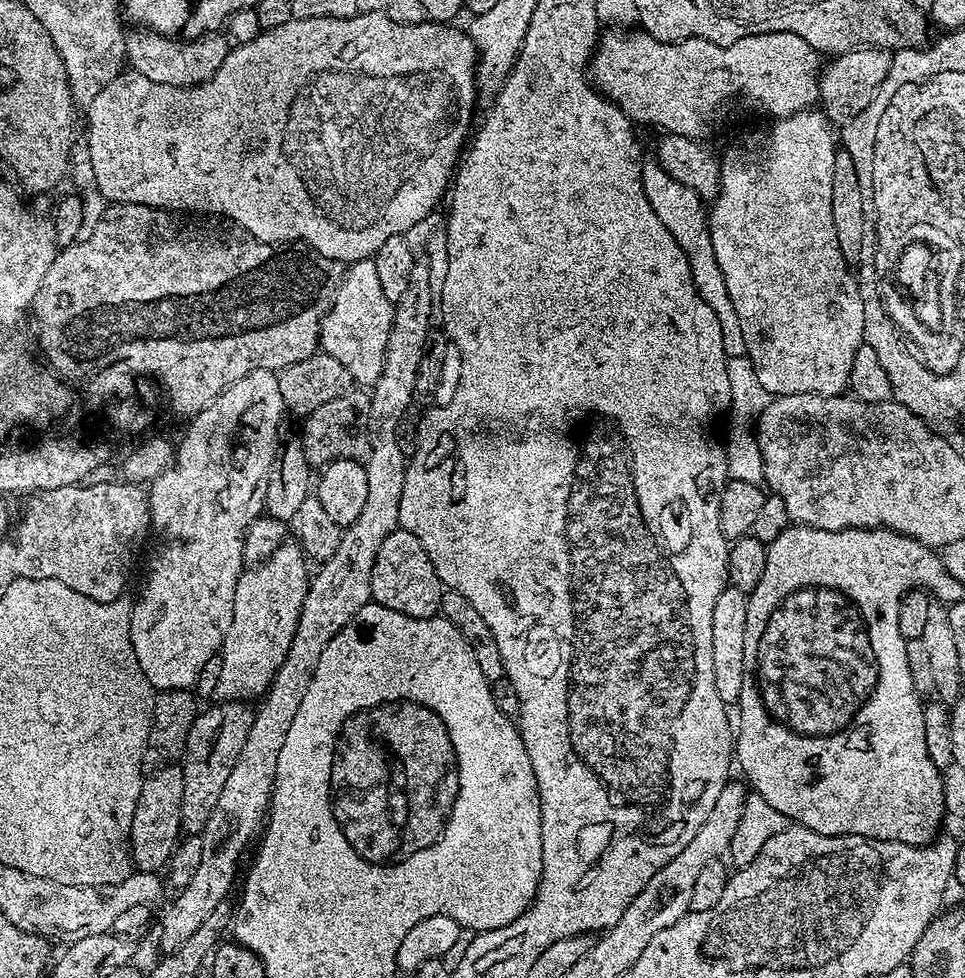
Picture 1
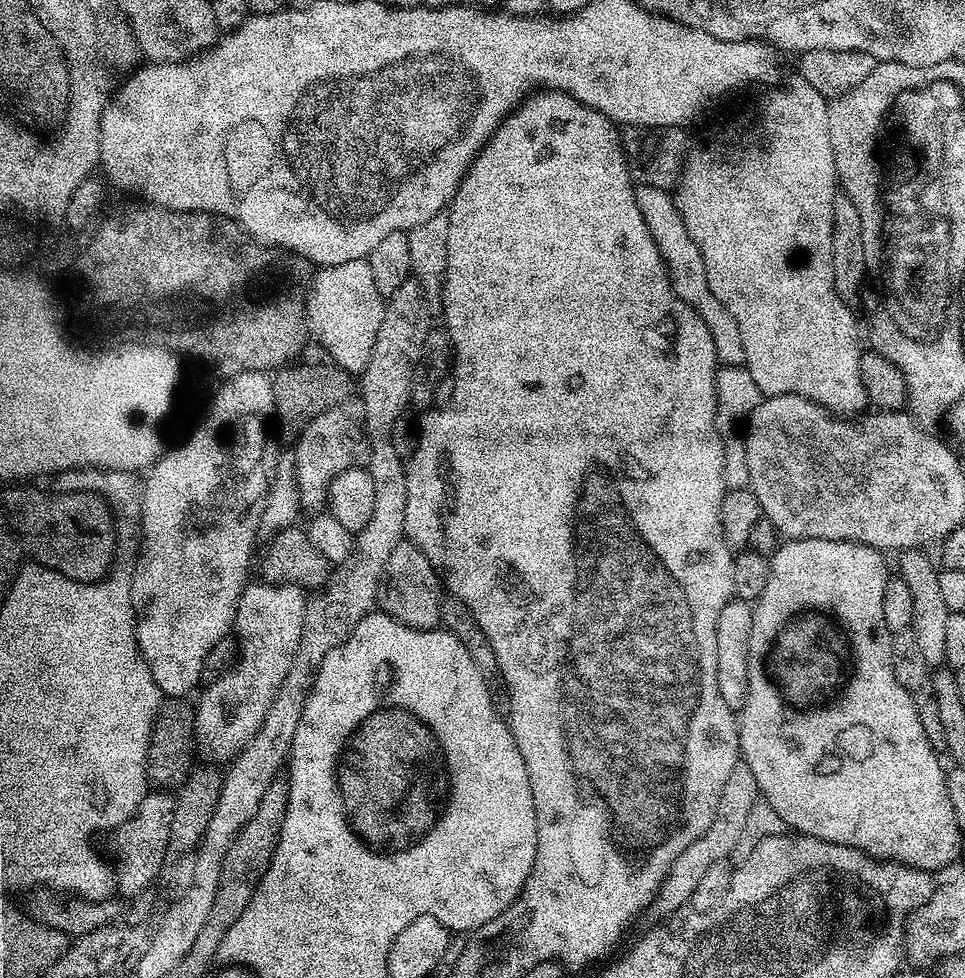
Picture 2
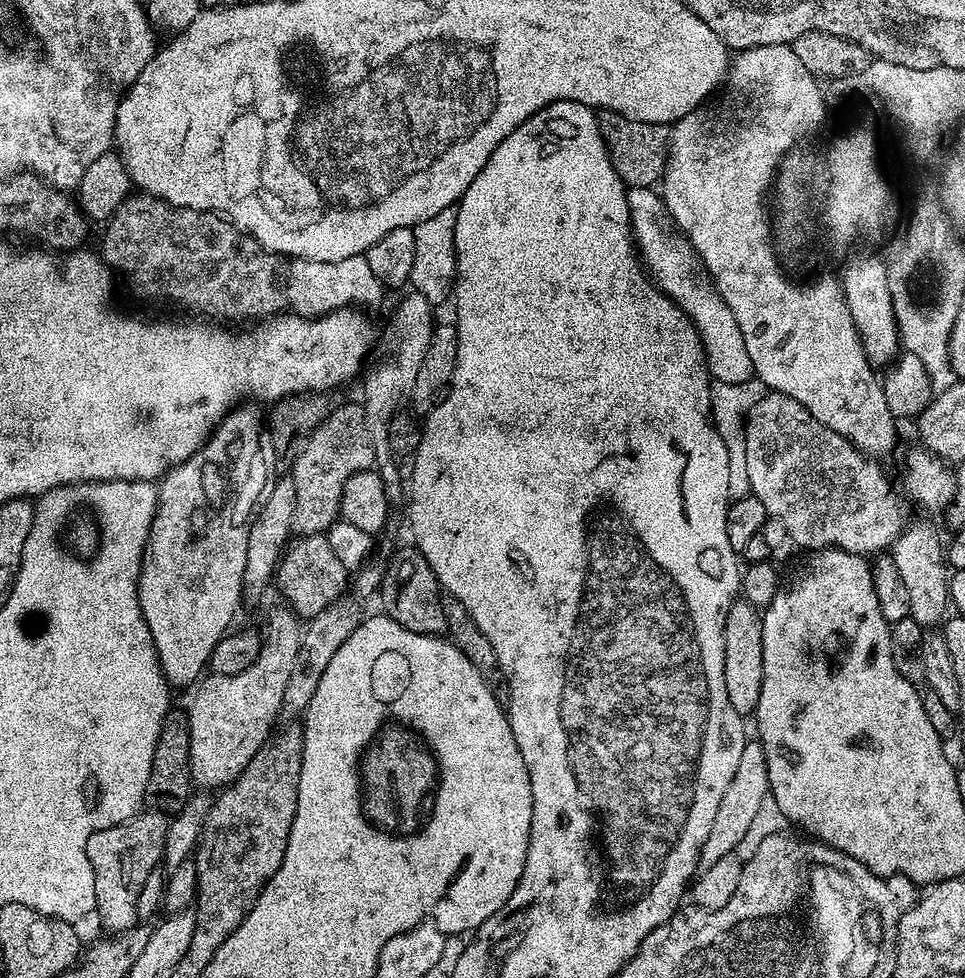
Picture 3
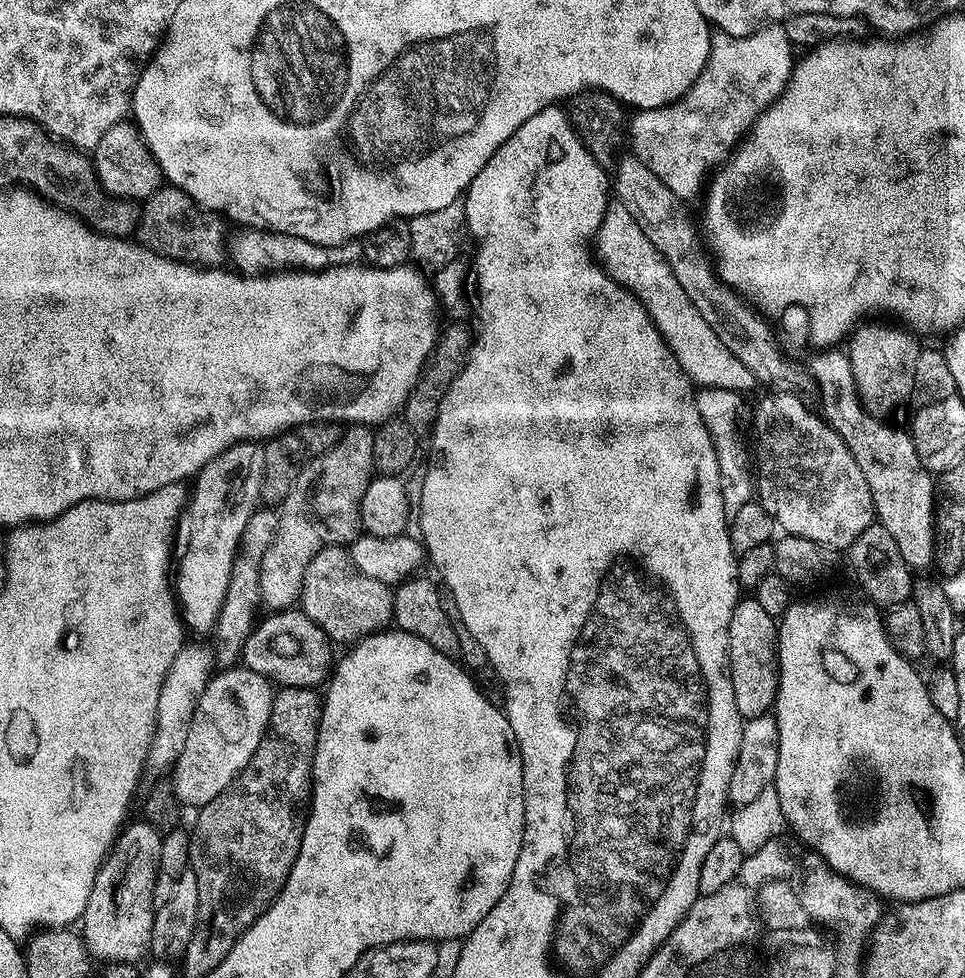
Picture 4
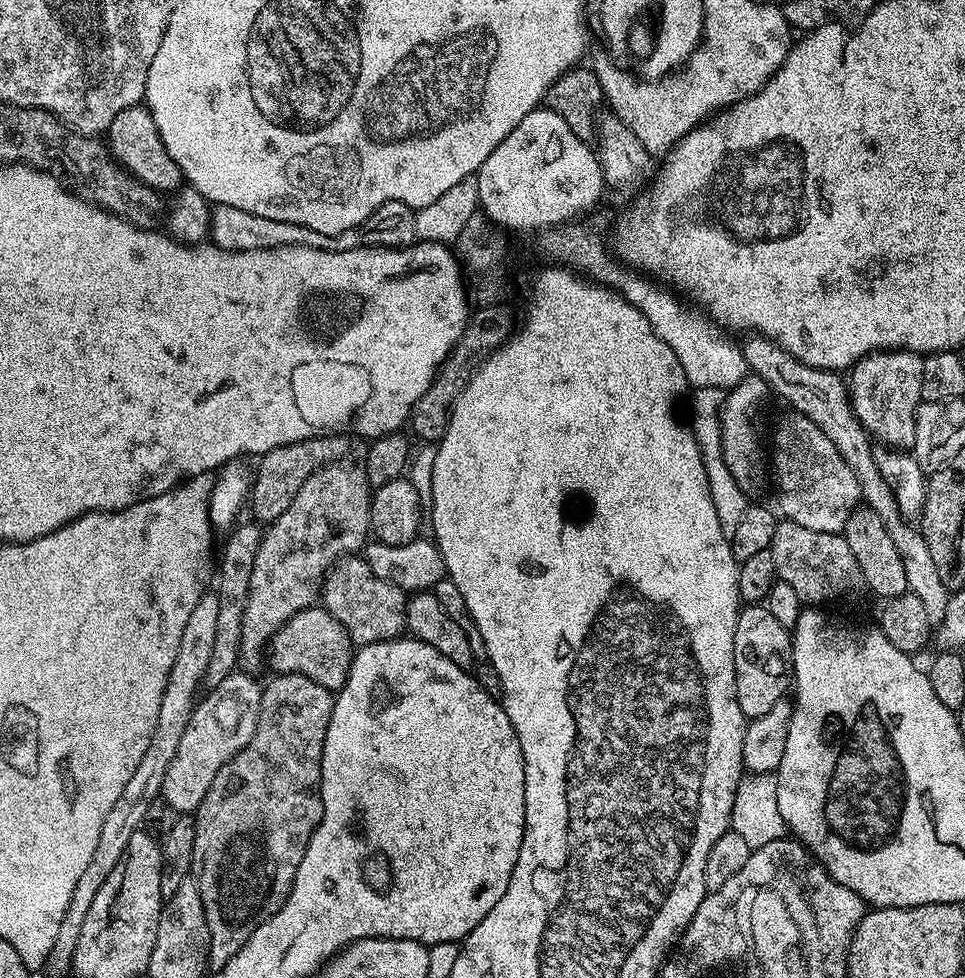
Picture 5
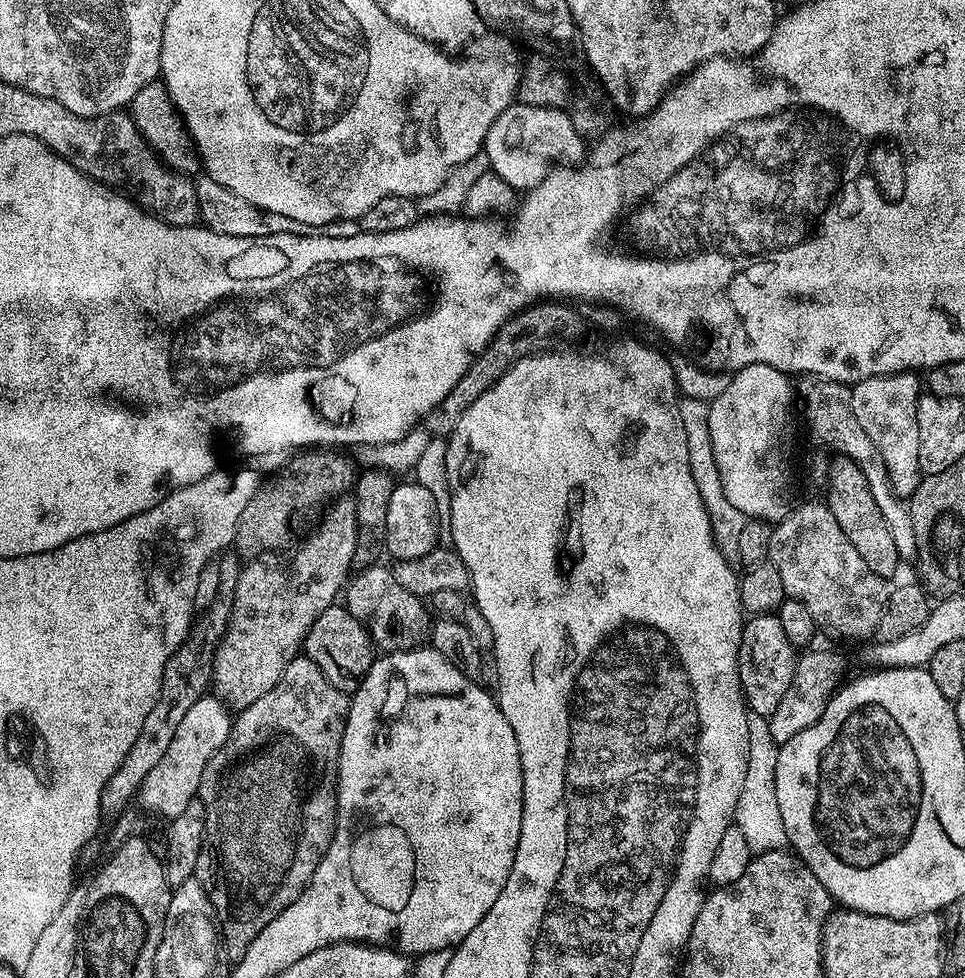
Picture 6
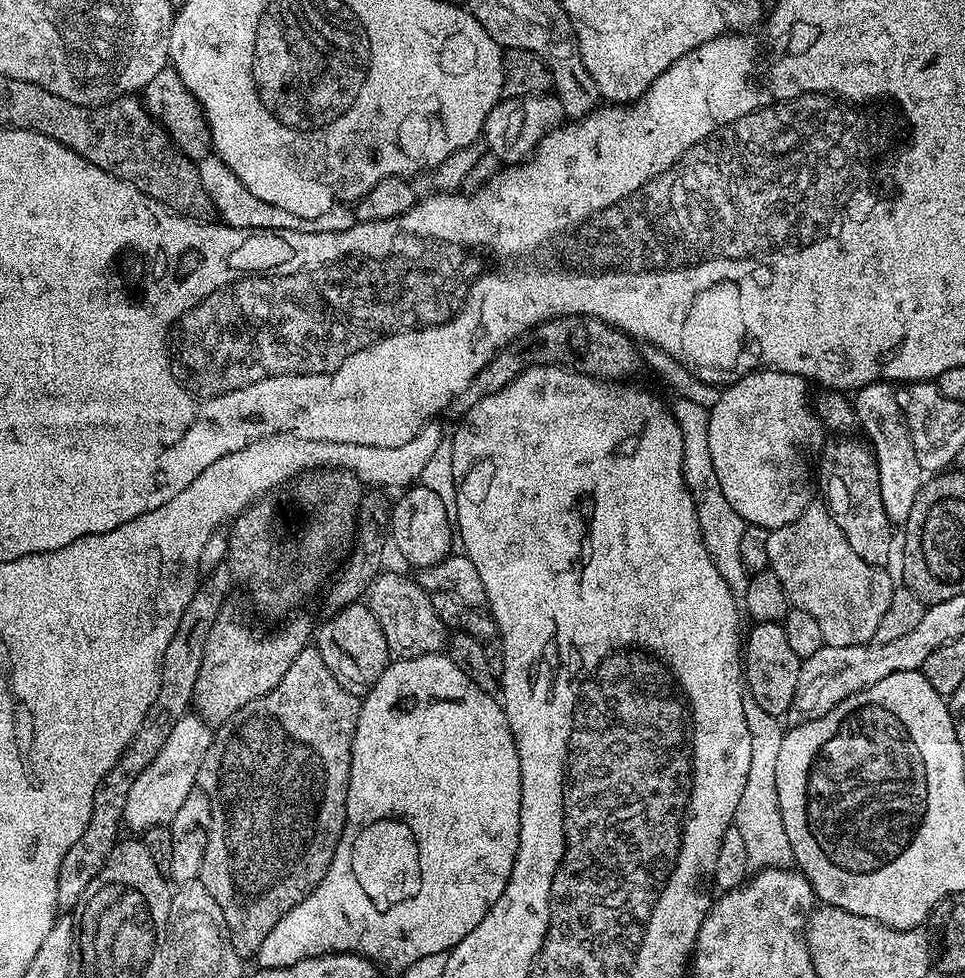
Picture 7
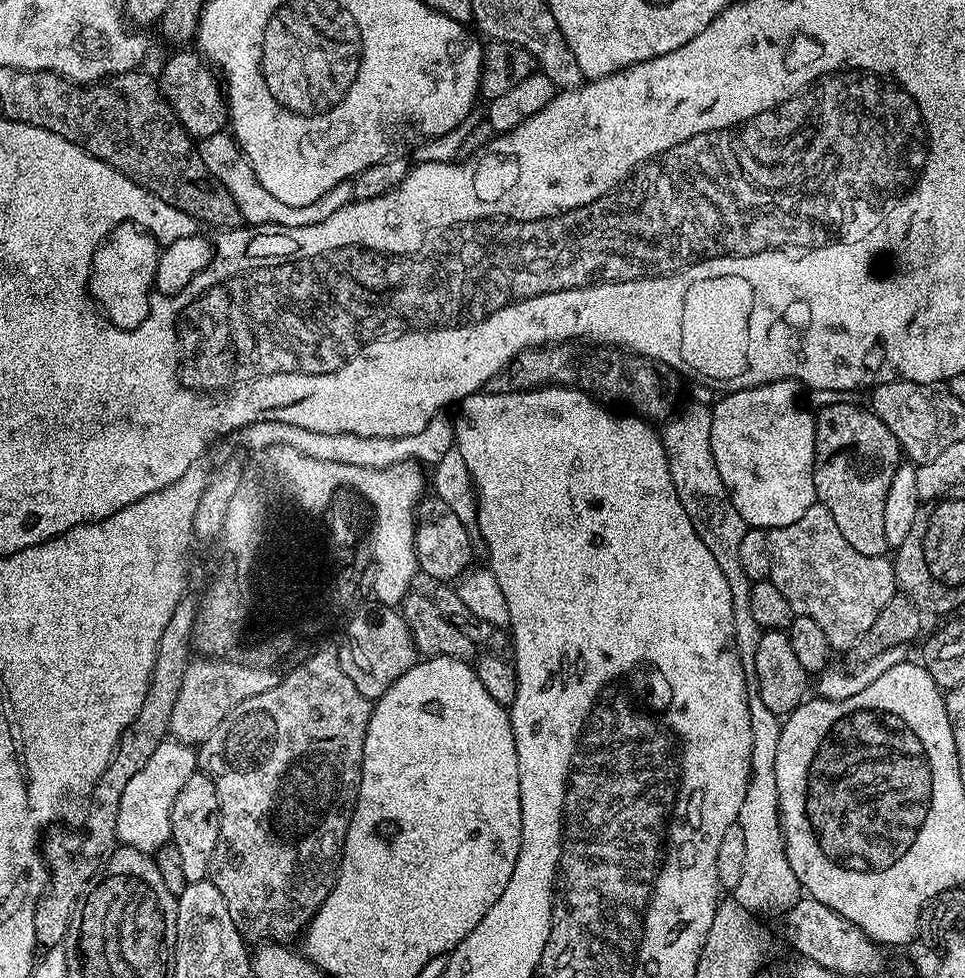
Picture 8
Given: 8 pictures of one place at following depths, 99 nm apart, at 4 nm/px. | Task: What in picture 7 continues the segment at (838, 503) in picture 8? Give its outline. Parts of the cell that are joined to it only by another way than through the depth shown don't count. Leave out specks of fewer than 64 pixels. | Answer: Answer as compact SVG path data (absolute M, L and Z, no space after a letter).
M836 434L825 439L818 453L818 488L824 491L823 503L827 504L834 522L842 526L842 534L846 534L846 542L850 542L854 554L858 554L862 562L884 566L892 556L894 525L886 514L886 506L882 506L876 457L863 439L855 440L854 437L852 434Z

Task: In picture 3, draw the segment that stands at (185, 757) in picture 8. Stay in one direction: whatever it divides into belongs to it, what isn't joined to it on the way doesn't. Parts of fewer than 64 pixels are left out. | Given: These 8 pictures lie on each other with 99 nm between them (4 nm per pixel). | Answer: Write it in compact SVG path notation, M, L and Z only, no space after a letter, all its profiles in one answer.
M288 606L276 608L264 620L262 636L267 643L253 664L233 676L212 674L199 681L196 697L186 711L190 722L192 779L204 787L201 789L220 790L231 784L268 743L277 727L276 719L282 716L286 682L290 682L290 673L294 671L301 635L302 624L296 613Z

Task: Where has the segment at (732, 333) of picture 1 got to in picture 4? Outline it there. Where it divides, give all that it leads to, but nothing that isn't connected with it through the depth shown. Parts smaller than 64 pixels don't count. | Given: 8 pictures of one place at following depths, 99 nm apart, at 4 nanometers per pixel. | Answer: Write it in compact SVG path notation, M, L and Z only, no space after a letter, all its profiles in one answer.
M609 199L604 222L596 232L594 250L608 275L644 303L644 309L650 314L656 329L664 335L693 385L734 390L741 394L748 394L752 387L757 387L754 374L750 374L750 370L726 348L722 338L710 330L706 318L698 314L694 302L690 302L682 286L678 286L678 278L674 278L674 270L670 270L666 258L654 250L654 242L642 234L642 226L621 200Z

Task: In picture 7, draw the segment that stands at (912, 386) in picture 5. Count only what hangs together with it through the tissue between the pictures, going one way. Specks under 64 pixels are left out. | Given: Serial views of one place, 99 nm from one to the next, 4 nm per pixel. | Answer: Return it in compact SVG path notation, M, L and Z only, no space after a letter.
M888 382L867 384L859 389L854 396L854 407L859 427L864 427L863 435L870 445L878 466L878 486L882 490L882 506L886 506L886 514L893 525L903 526L910 518L910 506L914 506L914 498L918 498L920 487L924 484L926 473L918 466L918 454L914 454L914 442L910 442L910 430L904 420L904 405L899 391L895 392L893 385Z

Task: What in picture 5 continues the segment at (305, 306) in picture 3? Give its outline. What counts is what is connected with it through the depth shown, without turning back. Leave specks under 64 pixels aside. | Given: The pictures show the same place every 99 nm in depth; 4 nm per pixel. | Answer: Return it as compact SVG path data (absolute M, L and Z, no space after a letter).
M225 204L215 205L211 209L212 222L210 225L211 243L222 250L231 252L245 252L246 250L262 250L263 248L277 248L287 244L305 244L311 248L325 248L331 252L354 250L361 247L362 236L357 229L342 230L337 236L318 234L309 228L294 226L290 222L274 222L274 218L262 218L259 214L249 214L246 210L237 210L234 206Z

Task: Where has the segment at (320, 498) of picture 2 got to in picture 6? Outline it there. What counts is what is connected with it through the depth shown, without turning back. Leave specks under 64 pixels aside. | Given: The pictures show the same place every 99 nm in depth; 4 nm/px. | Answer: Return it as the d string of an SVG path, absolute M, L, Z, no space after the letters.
M346 498L333 499L327 505L328 513L321 518L320 525L297 546L288 564L279 564L275 555L268 554L263 558L249 559L241 567L238 586L234 586L232 616L223 639L217 645L216 658L212 664L212 684L229 705L245 708L258 702L262 694L274 690L288 663L301 651L306 634L310 626L314 626L318 614L333 607L343 593L354 568L352 559L358 542L358 514L355 499L342 499Z

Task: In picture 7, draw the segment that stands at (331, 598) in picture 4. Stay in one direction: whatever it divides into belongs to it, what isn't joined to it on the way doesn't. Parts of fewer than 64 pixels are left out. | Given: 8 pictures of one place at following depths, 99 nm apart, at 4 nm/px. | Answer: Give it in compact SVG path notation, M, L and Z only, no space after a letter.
M381 571L376 581L368 587L366 603L374 618L378 618L382 634L386 634L389 657L409 660L443 653L450 639L450 632L444 627L442 618L438 618L430 593L420 587L415 579L407 580L396 572L388 571Z

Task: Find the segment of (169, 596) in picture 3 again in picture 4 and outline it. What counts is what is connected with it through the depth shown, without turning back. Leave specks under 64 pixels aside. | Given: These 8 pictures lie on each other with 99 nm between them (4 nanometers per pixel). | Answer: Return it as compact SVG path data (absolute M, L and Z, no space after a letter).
M241 442L230 446L222 454L218 454L210 462L206 462L206 466L201 472L196 473L194 483L196 485L190 488L190 495L187 497L185 506L180 511L180 517L174 527L174 600L179 605L178 612L182 617L183 623L188 624L196 632L211 633L216 627L216 619L222 610L222 602L226 598L226 586L230 586L230 570L234 566L234 558L236 551L240 545L242 538L242 530L246 530L246 522L250 522L250 518L258 510L261 498L262 489L264 486L265 474L265 452L263 447L256 442Z

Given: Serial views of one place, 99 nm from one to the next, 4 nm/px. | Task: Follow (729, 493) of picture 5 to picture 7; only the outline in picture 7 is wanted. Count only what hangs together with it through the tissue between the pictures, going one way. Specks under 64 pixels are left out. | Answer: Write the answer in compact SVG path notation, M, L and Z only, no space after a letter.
M677 399L671 405L672 416L678 422L678 430L682 430L682 474L686 486L690 490L690 498L694 498L694 510L698 514L698 526L702 534L702 542L714 562L718 566L718 574L730 586L730 594L738 602L746 598L746 586L750 573L742 566L741 543L745 530L744 519L734 506L722 494L722 485L718 482L718 473L714 471L714 461L710 458L710 422L709 409L698 406L698 402Z

